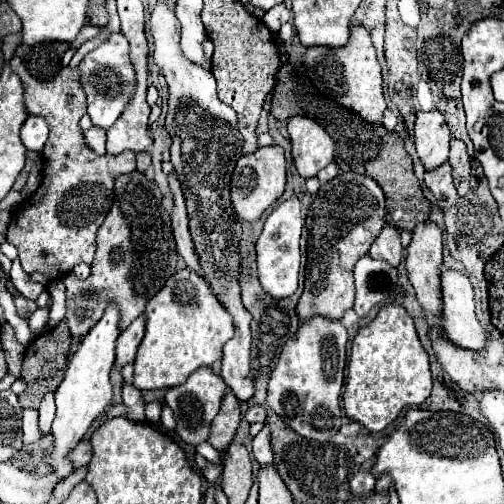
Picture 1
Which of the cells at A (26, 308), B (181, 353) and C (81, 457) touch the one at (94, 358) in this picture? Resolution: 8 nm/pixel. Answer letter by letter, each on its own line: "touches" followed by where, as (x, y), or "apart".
A: apart
B: apart
C: touches (72, 450)

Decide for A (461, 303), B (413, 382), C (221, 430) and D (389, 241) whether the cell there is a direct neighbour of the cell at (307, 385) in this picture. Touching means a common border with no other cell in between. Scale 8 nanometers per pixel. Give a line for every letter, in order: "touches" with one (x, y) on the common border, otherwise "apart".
A: apart
B: touches (343, 385)
C: apart
D: apart

